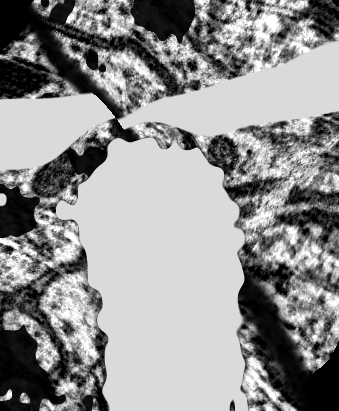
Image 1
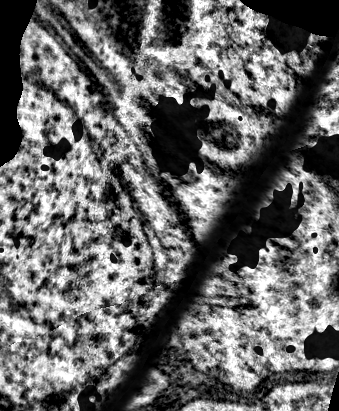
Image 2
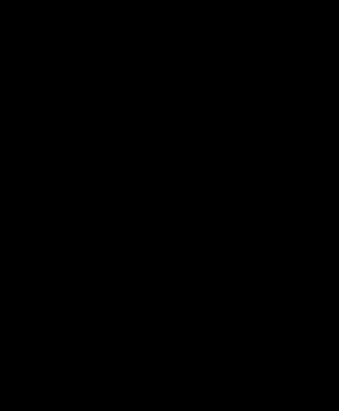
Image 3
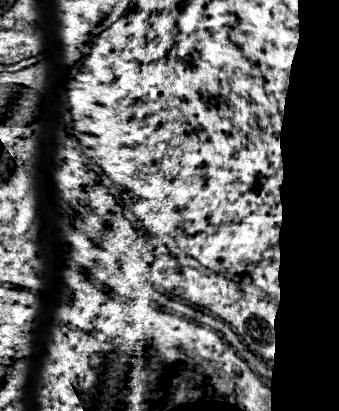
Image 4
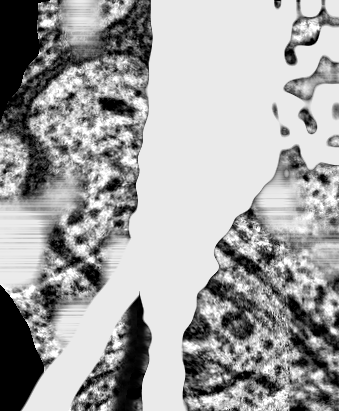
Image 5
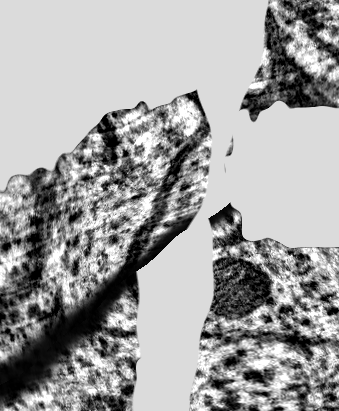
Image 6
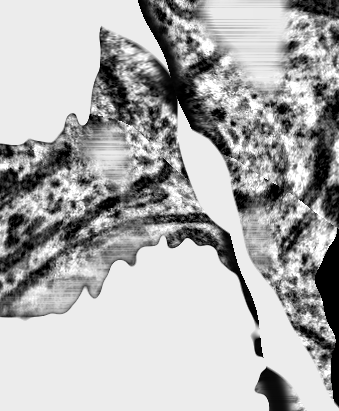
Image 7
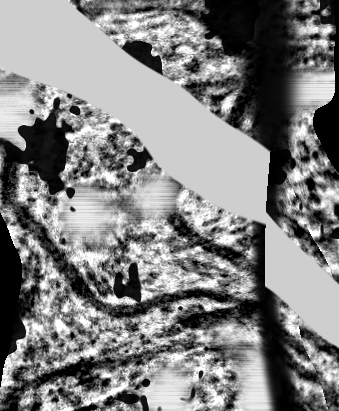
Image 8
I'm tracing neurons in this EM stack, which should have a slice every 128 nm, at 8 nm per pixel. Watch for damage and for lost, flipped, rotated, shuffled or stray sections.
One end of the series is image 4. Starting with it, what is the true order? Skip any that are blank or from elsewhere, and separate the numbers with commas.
4, 1, 2, 8, 5, 7, 6

